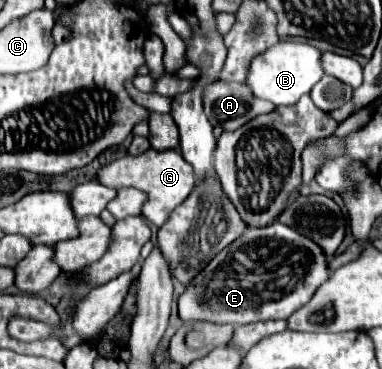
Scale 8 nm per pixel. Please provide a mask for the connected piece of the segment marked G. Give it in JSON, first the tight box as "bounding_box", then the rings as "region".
{"bounding_box":[96,148,194,226],"region":[[[150,148],[138,156],[126,154],[120,160],[114,160],[114,162],[106,164],[104,168],[100,168],[96,178],[98,178],[98,182],[102,182],[104,186],[114,188],[114,190],[118,190],[122,186],[134,186],[134,188],[146,192],[148,198],[146,198],[146,204],[142,208],[142,216],[146,216],[146,220],[150,220],[156,226],[162,226],[168,220],[170,212],[178,204],[182,204],[194,188],[194,170],[182,158],[182,154],[178,150],[158,152],[158,150]]]}

